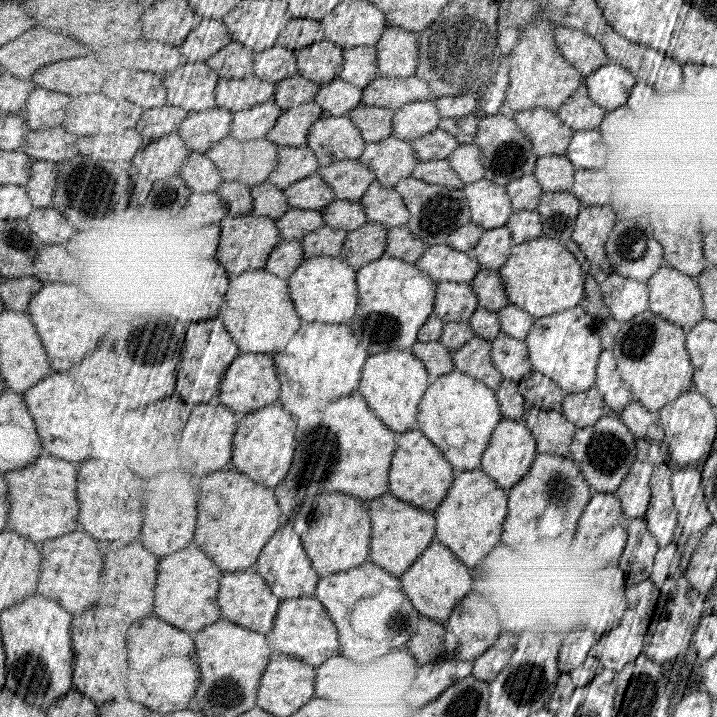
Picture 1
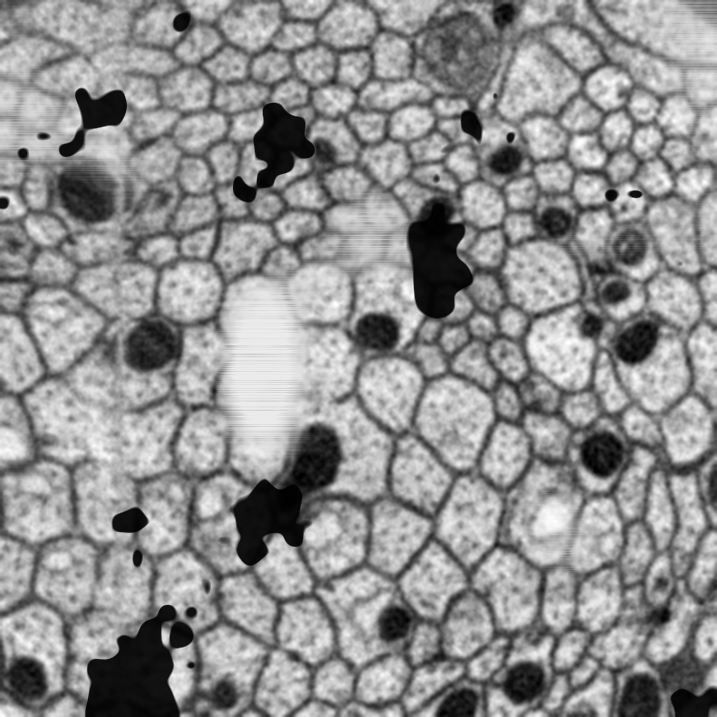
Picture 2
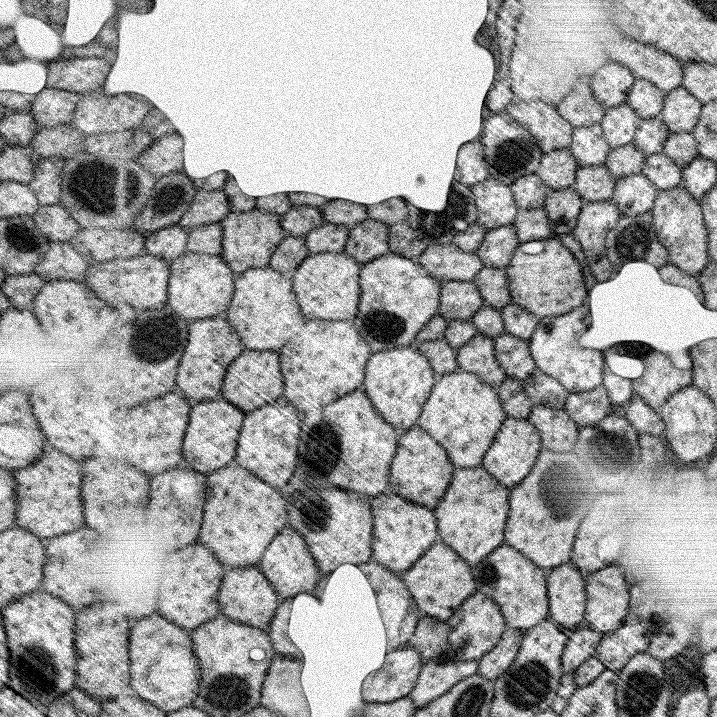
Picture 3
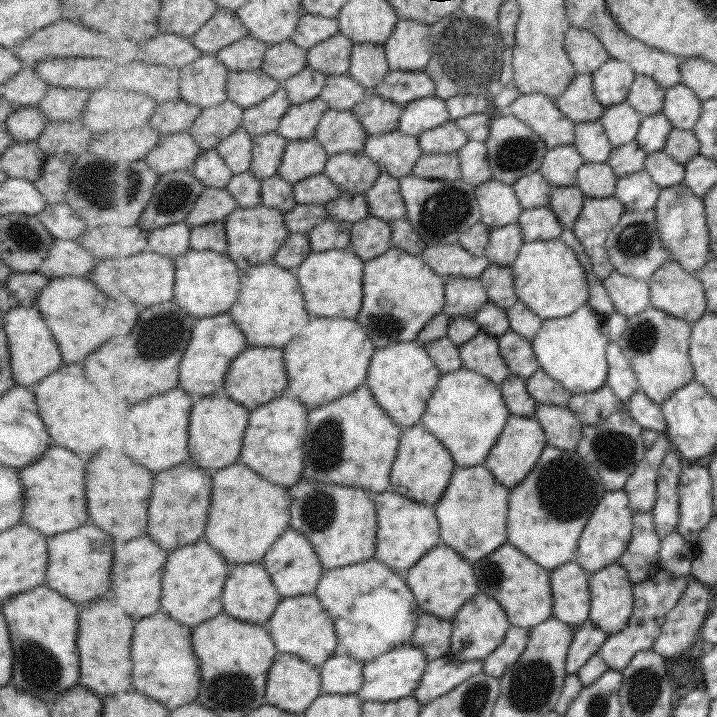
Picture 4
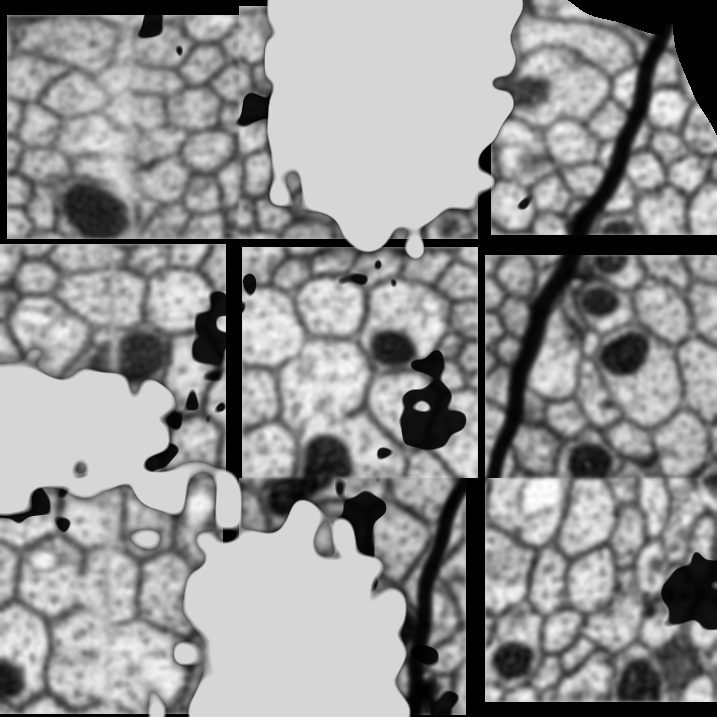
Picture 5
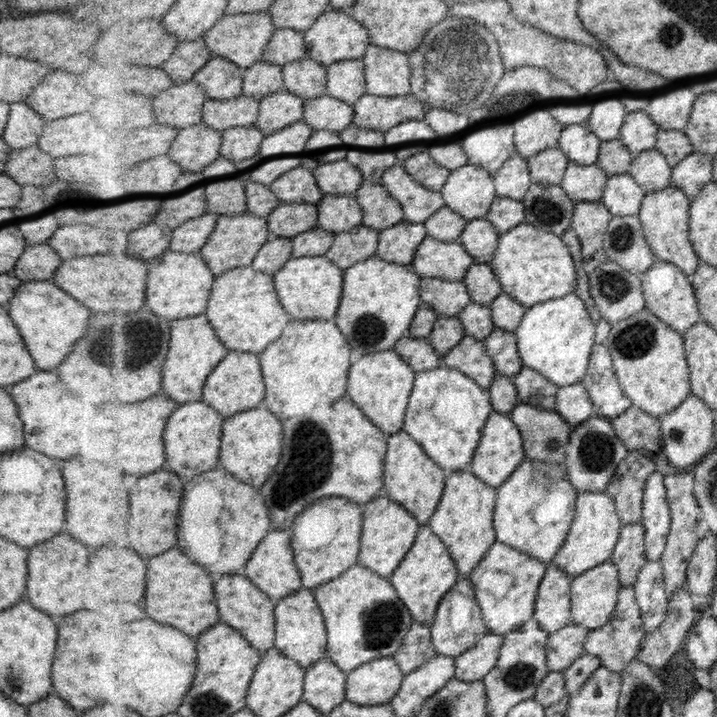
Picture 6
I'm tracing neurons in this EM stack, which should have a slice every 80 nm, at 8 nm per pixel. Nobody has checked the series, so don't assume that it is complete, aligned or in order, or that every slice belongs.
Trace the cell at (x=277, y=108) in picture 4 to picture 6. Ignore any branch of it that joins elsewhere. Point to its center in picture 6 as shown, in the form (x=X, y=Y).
(x=243, y=143)

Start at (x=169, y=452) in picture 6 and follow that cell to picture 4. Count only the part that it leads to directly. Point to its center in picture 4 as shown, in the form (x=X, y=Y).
(x=218, y=428)

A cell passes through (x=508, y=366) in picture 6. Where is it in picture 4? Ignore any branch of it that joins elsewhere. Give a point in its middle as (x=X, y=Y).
(x=519, y=351)

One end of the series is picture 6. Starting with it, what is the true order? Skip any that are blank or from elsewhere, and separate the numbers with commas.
6, 5, 2, 1, 3, 4

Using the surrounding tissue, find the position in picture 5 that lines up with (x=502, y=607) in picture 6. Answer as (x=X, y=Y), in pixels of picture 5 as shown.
(x=492, y=590)

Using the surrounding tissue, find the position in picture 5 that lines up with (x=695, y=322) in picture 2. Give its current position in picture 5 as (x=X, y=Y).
(x=686, y=332)

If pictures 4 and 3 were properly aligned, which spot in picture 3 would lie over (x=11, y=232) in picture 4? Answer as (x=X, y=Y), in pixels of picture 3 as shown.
(x=11, y=232)

